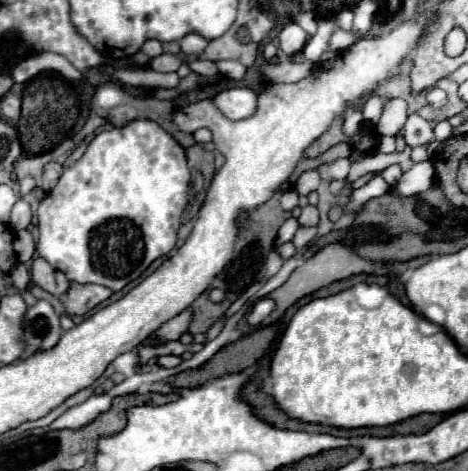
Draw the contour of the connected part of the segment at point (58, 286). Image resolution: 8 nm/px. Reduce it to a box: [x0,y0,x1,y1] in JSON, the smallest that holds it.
[31,258,71,298]

